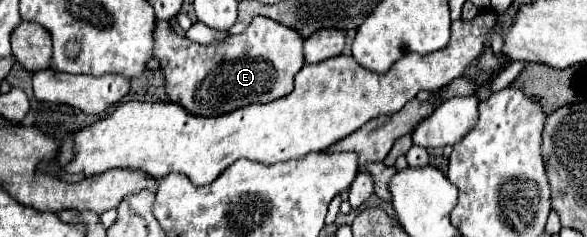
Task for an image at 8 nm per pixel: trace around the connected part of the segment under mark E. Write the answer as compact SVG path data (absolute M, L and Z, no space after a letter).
M255 17L251 25L227 41L199 45L169 29L169 21L157 21L153 55L161 63L167 95L193 115L223 115L251 103L269 103L293 91L293 77L305 65L305 37L287 25L267 17Z

